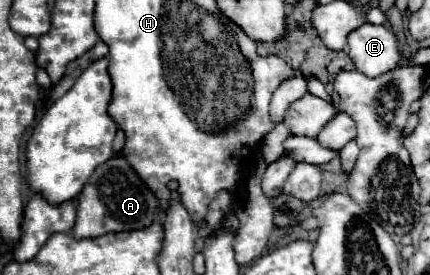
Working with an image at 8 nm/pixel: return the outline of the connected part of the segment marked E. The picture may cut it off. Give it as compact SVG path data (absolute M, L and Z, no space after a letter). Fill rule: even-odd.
M363 23L347 35L347 45L355 69L367 77L379 77L395 69L401 59L397 37L383 25Z

